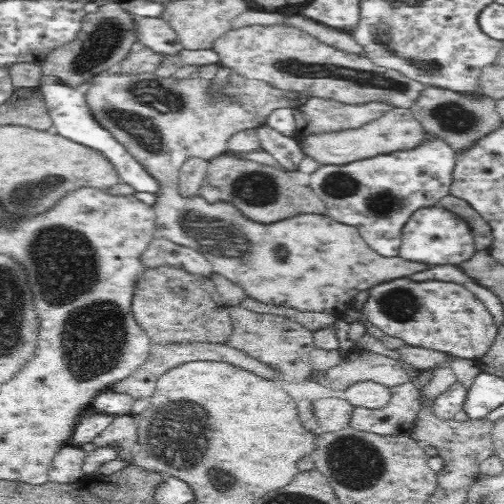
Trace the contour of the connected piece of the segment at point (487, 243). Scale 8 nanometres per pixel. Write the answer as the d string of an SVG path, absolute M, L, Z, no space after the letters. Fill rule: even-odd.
M449 195L440 200L439 206L449 209L468 222L473 231L475 242L478 244L478 250L490 249L492 243L494 243L490 224L470 204Z

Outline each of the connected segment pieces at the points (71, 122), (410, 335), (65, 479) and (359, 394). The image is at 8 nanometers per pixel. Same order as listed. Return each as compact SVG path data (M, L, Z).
M42 76L40 78L40 87L38 88L42 95L44 105L47 108L48 116L51 120L51 126L56 128L55 134L69 138L74 142L80 142L88 148L97 150L108 159L108 162L114 166L118 173L120 182L129 184L135 192L145 192L156 194L159 184L156 178L152 178L144 167L126 150L126 147L116 140L116 137L107 128L102 128L96 117L92 114L88 106L86 95L75 88L62 86L55 80L55 76Z
M410 277L379 282L368 289L367 301L362 304L361 311L382 335L400 338L406 345L435 350L452 357L478 359L494 342L496 324L494 316L486 305L463 284L442 281L416 282Z
M66 445L62 447L48 468L49 482L57 484L73 483L82 480L85 472L82 465L86 452L80 447Z
M364 381L349 386L341 395L354 407L378 410L391 399L391 388L374 381Z

